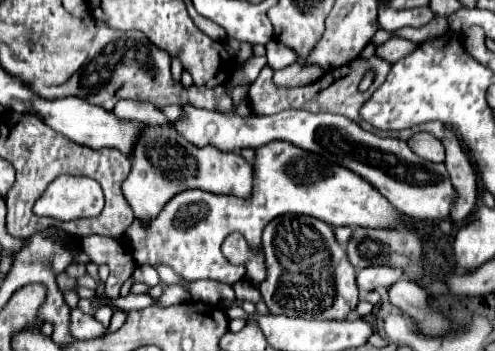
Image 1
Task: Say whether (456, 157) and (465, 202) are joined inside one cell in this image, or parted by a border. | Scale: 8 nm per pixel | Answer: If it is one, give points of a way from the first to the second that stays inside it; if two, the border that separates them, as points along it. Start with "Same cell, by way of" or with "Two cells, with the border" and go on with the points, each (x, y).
Same cell, by way of (468, 190)

